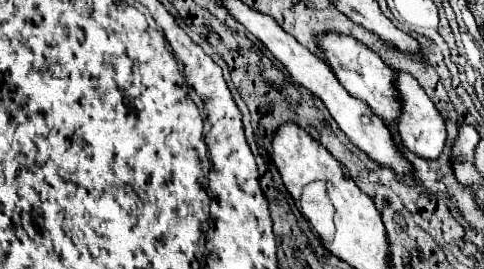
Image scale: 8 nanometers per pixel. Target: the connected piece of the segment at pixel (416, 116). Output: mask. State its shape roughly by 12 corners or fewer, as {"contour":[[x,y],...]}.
{"contour":[[397,73],[403,145],[437,159],[447,129],[433,101],[409,73]]}

